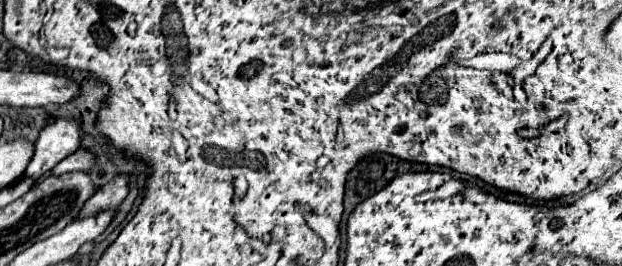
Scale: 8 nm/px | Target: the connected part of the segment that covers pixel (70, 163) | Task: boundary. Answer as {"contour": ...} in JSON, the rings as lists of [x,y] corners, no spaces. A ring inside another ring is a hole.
{"contour":[[[78,149],[76,153],[72,153],[64,161],[60,161],[52,169],[52,175],[60,175],[60,173],[68,173],[68,171],[88,171],[94,165],[96,165],[96,155],[88,149]]]}

